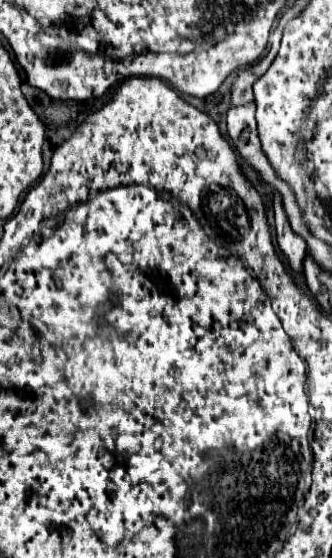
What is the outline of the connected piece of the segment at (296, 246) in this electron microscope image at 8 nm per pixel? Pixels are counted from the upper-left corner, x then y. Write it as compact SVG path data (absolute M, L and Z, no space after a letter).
M275 196L275 230L277 230L277 244L283 252L283 256L289 262L289 268L293 270L295 276L303 276L303 260L307 254L307 246L303 242L303 238L297 238L297 234L293 234L291 226L287 226L287 216L285 210L279 202L279 196Z

